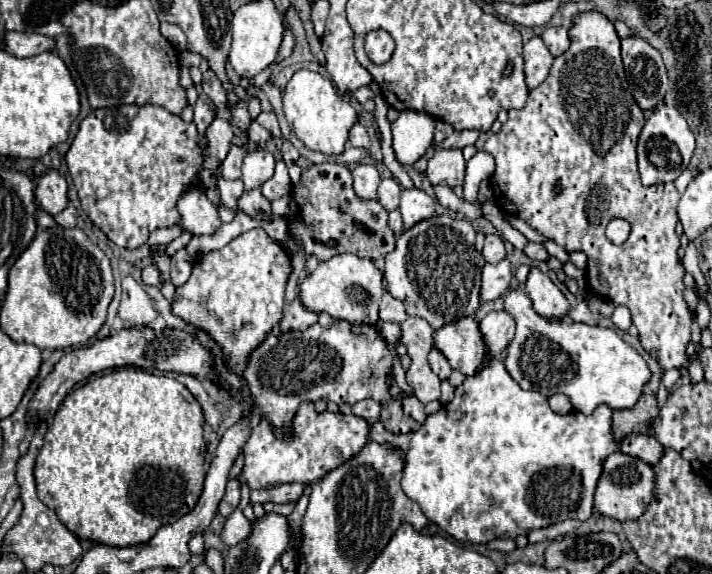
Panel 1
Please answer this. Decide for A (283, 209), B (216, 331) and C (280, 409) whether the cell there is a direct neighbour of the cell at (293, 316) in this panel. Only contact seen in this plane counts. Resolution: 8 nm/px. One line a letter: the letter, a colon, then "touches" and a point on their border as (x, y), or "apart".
A: apart
B: touches (282, 316)
C: touches (296, 330)

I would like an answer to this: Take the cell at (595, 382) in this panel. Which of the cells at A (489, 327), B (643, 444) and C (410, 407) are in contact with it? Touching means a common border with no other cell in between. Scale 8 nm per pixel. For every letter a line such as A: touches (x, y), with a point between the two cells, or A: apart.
A: touches (514, 331)
B: apart
C: apart

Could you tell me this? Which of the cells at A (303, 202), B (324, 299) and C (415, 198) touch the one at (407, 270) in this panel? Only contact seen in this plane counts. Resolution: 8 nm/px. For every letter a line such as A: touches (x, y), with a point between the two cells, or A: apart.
A: touches (390, 251)
B: touches (382, 279)
C: touches (419, 221)

